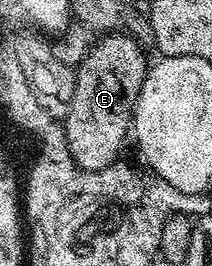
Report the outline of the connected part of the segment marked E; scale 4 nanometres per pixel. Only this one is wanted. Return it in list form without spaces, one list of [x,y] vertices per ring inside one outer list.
[[[128,33],[107,34],[94,43],[89,54],[76,69],[76,91],[73,92],[72,103],[67,109],[64,128],[70,157],[81,169],[96,171],[113,165],[119,158],[118,151],[121,149],[126,135],[129,136],[136,100],[148,68],[148,61],[146,61],[141,47],[135,41],[137,40]]]

